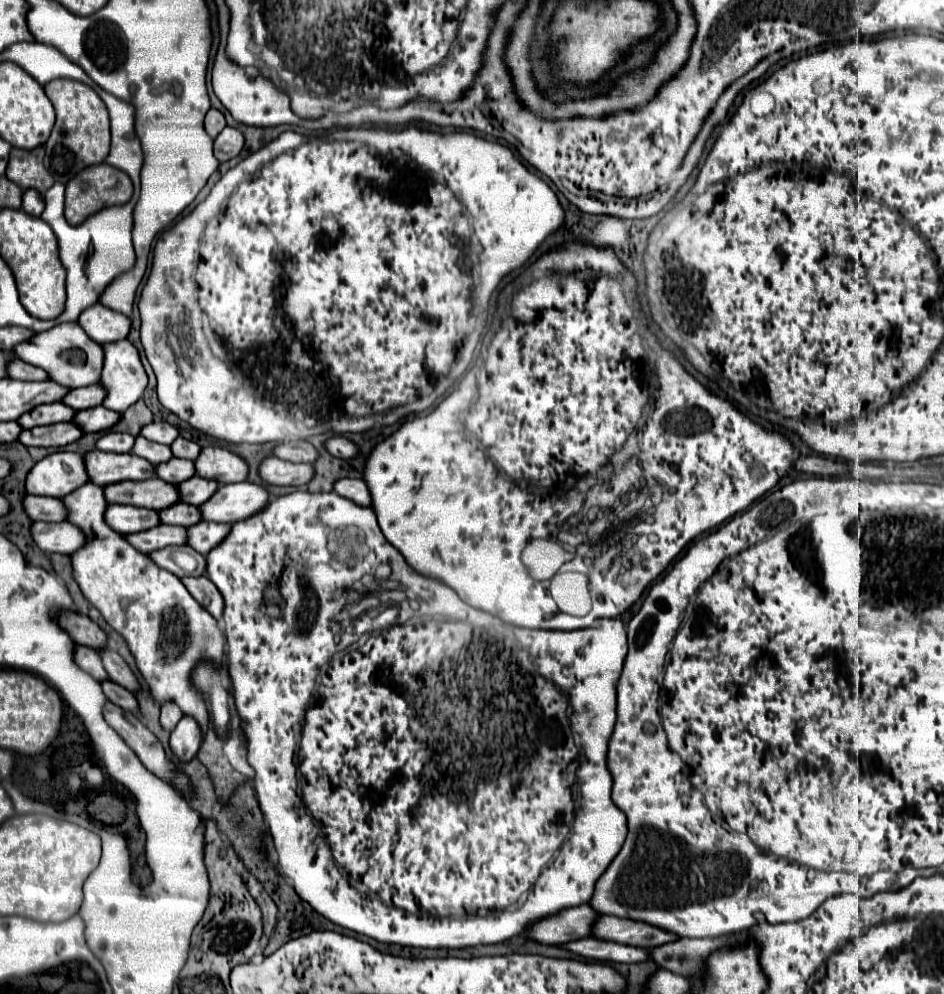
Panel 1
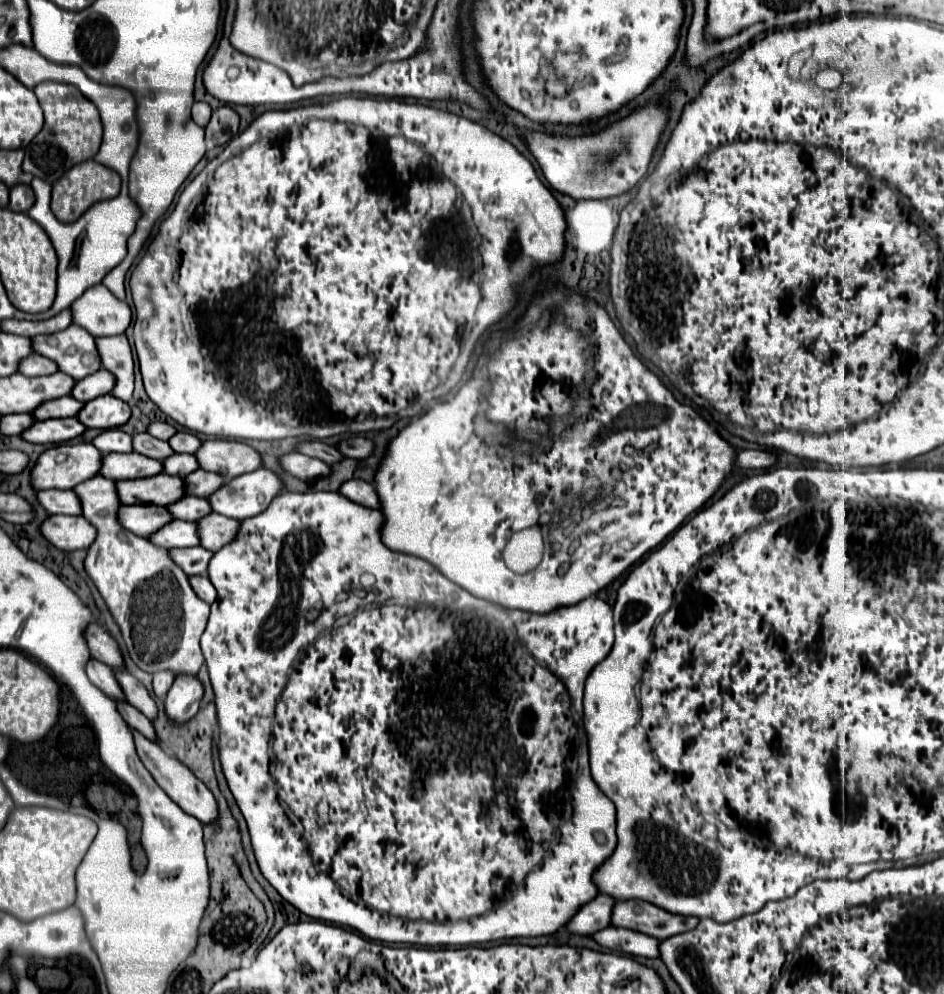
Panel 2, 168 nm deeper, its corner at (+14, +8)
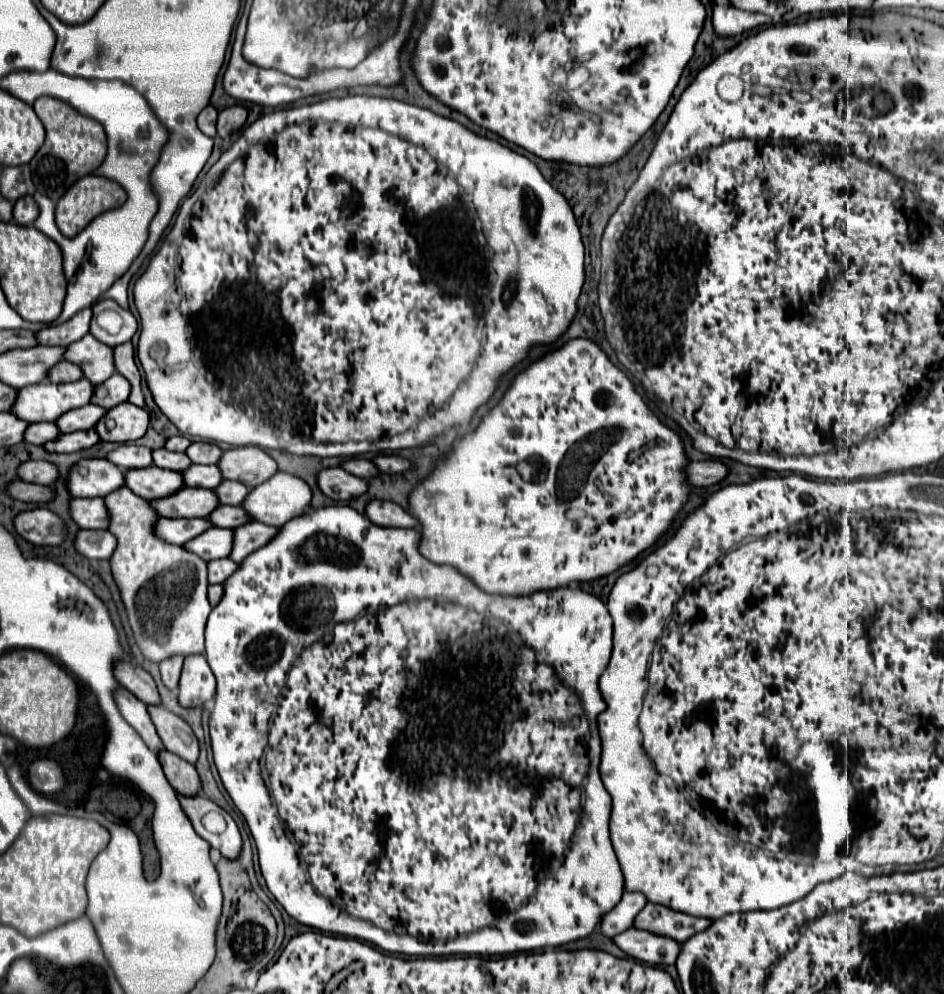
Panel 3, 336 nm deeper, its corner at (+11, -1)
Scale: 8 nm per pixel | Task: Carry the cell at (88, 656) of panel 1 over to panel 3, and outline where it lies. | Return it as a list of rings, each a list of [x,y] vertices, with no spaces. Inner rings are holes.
[[[120,689],[116,693],[116,703],[120,707],[120,713],[122,717],[138,731],[138,735],[144,739],[144,743],[154,751],[154,753],[160,753],[164,751],[164,745],[156,733],[156,727],[150,719],[150,713],[148,713],[148,707],[144,703],[140,703],[130,691],[126,689]]]

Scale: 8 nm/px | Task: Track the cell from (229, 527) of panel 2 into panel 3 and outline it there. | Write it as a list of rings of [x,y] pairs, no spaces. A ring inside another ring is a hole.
[[[258,521],[250,523],[250,527],[234,529],[234,547],[232,547],[230,557],[236,563],[242,563],[246,559],[246,555],[264,547],[264,541],[270,541],[272,537],[276,537],[278,531],[280,531],[280,527],[272,527],[272,525],[258,523]]]

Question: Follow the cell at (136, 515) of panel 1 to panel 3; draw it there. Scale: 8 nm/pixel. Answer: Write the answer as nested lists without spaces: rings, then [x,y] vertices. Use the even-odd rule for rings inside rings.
[[[164,517],[160,519],[160,523],[156,523],[156,533],[168,543],[184,545],[212,527],[214,525],[208,519],[166,519]]]

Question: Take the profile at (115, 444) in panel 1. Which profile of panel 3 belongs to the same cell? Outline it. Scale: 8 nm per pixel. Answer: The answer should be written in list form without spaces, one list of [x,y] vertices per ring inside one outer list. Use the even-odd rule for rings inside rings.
[[[120,445],[108,453],[108,461],[116,463],[120,469],[144,469],[152,465],[152,451],[142,445]]]

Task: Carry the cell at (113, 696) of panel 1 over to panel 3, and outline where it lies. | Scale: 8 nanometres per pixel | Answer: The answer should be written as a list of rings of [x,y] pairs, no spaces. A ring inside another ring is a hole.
[[[162,751],[158,759],[160,759],[162,767],[164,767],[168,783],[172,785],[172,789],[178,795],[184,795],[184,797],[196,797],[196,795],[200,795],[202,781],[200,781],[200,775],[198,775],[198,771],[196,771],[194,765],[190,765],[188,761],[176,757],[170,751]]]

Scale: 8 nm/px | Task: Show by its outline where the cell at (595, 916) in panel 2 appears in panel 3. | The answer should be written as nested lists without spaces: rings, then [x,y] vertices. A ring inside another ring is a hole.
[[[624,893],[622,901],[608,915],[604,915],[600,931],[606,937],[616,937],[618,933],[630,929],[634,925],[634,917],[644,909],[646,903],[648,899],[642,893]]]

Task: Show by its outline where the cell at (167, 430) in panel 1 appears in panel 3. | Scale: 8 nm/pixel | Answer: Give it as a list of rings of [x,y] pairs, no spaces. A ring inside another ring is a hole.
[[[178,435],[178,437],[170,437],[168,441],[166,441],[166,449],[168,451],[186,451],[188,447],[190,447],[190,439],[188,437],[182,437],[182,435]]]

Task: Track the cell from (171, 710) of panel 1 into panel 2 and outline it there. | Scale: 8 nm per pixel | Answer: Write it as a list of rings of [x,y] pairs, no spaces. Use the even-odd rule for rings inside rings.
[[[169,672],[155,674],[155,676],[153,676],[153,692],[155,692],[155,696],[157,696],[157,698],[163,698],[163,696],[169,692],[173,680],[175,680],[175,678],[173,678],[173,674],[169,674]]]

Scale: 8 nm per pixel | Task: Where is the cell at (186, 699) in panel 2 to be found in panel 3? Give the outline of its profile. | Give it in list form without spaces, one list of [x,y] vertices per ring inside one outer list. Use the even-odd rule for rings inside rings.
[[[204,653],[188,655],[180,677],[180,703],[184,707],[200,707],[214,697],[216,679]]]

